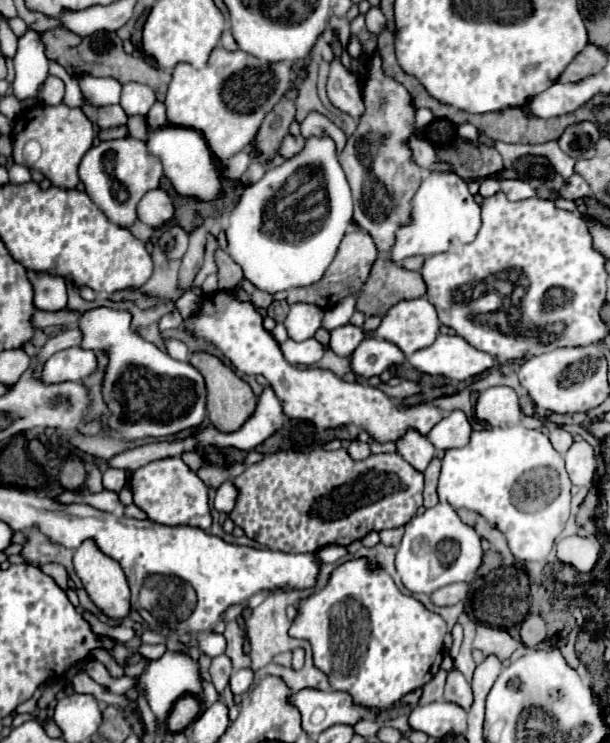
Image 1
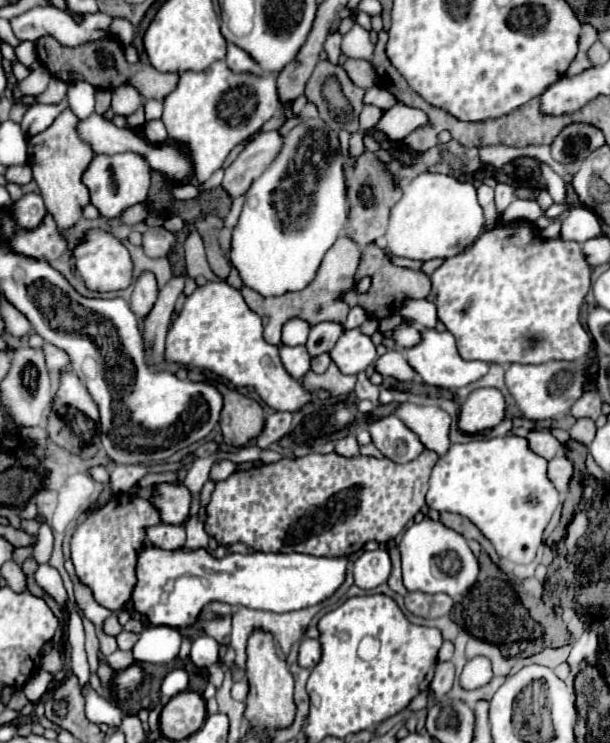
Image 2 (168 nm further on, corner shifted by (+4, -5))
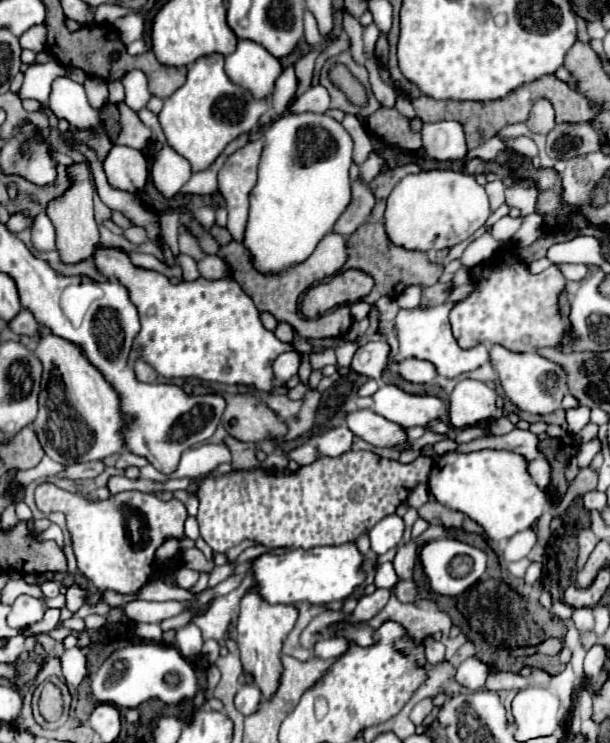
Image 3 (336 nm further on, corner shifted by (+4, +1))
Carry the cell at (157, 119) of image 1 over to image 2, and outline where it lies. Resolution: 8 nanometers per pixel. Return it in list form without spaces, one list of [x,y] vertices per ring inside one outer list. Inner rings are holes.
[[[148,99],[144,103],[144,113],[146,113],[146,121],[154,121],[162,117],[162,101],[156,99]]]

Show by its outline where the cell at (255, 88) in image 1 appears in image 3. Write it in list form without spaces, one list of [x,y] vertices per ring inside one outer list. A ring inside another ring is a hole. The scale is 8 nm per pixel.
[[[210,55],[200,57],[190,69],[186,83],[176,89],[158,113],[158,121],[164,129],[166,143],[184,159],[188,159],[194,173],[208,169],[214,159],[226,149],[238,135],[252,131],[260,115],[268,111],[266,99],[254,99],[248,91],[230,83],[224,73],[224,57]]]

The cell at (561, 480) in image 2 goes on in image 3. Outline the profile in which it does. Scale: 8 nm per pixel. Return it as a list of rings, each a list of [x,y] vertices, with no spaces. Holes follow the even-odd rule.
[[[538,457],[538,459],[530,461],[528,463],[528,473],[540,489],[546,489],[550,485],[550,465],[548,465],[546,457]]]

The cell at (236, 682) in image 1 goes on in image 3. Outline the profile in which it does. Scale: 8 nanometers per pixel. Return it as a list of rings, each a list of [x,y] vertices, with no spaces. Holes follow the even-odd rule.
[[[244,685],[236,693],[236,709],[246,717],[258,713],[260,701],[262,701],[262,693],[260,693],[260,689],[256,685]]]

